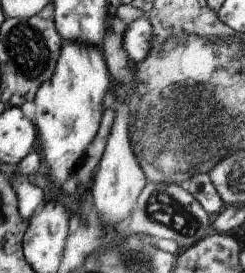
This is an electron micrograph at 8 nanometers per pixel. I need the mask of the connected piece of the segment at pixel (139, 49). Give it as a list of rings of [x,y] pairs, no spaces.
[[[145,17],[137,18],[125,28],[122,44],[129,58],[140,64],[149,53],[152,40],[152,25]]]

